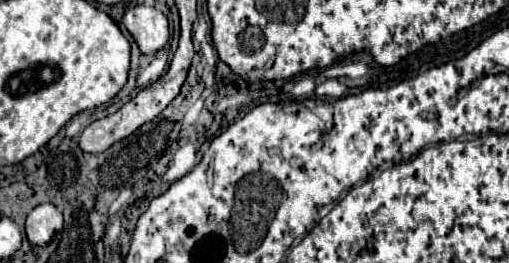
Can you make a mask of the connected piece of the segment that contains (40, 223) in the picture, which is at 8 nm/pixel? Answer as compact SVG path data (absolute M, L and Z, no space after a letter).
M41 204L33 208L25 224L29 242L37 246L45 246L53 238L53 234L59 232L61 228L63 228L63 216L53 204Z

